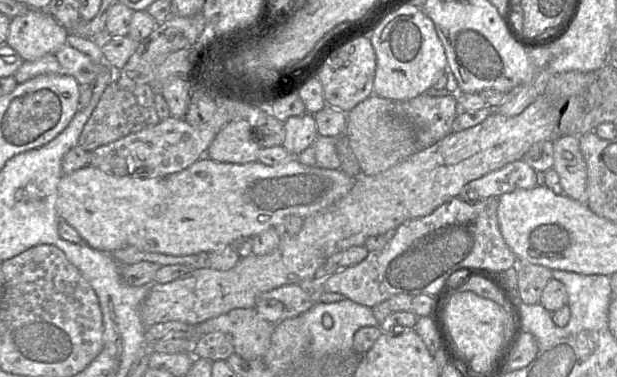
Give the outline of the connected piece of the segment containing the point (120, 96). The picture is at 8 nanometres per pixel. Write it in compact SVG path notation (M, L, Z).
M112 81L104 90L97 106L85 123L78 145L88 152L114 142L131 133L159 123L154 104L155 90L149 84L137 84L133 90L125 90Z

